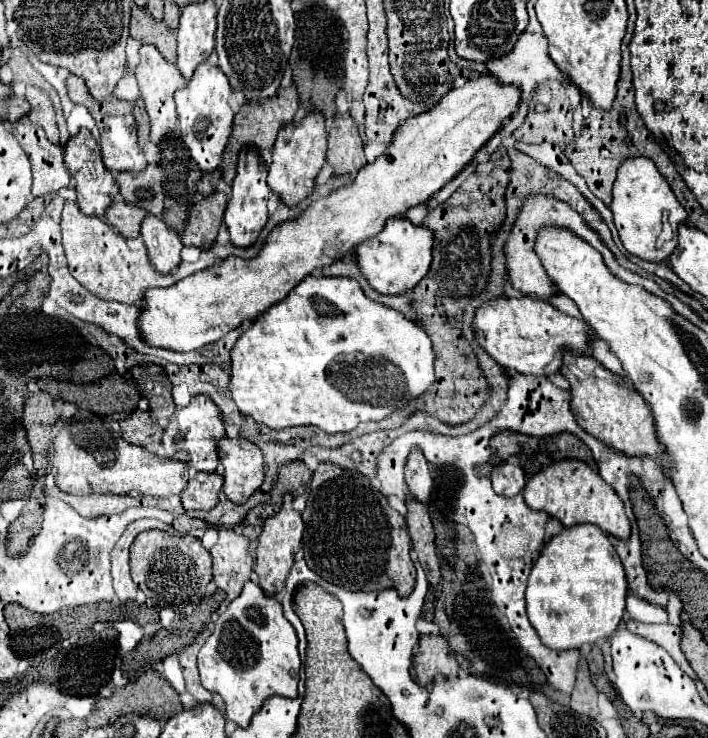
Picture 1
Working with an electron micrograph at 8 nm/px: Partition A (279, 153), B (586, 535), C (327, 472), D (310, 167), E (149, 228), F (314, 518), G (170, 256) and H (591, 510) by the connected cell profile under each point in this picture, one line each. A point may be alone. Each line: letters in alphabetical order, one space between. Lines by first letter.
A D
B
C F
E G
H

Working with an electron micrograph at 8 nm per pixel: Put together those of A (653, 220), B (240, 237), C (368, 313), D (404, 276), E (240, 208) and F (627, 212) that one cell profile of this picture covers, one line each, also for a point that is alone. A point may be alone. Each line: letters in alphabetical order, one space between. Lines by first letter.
A F
B E
C
D

